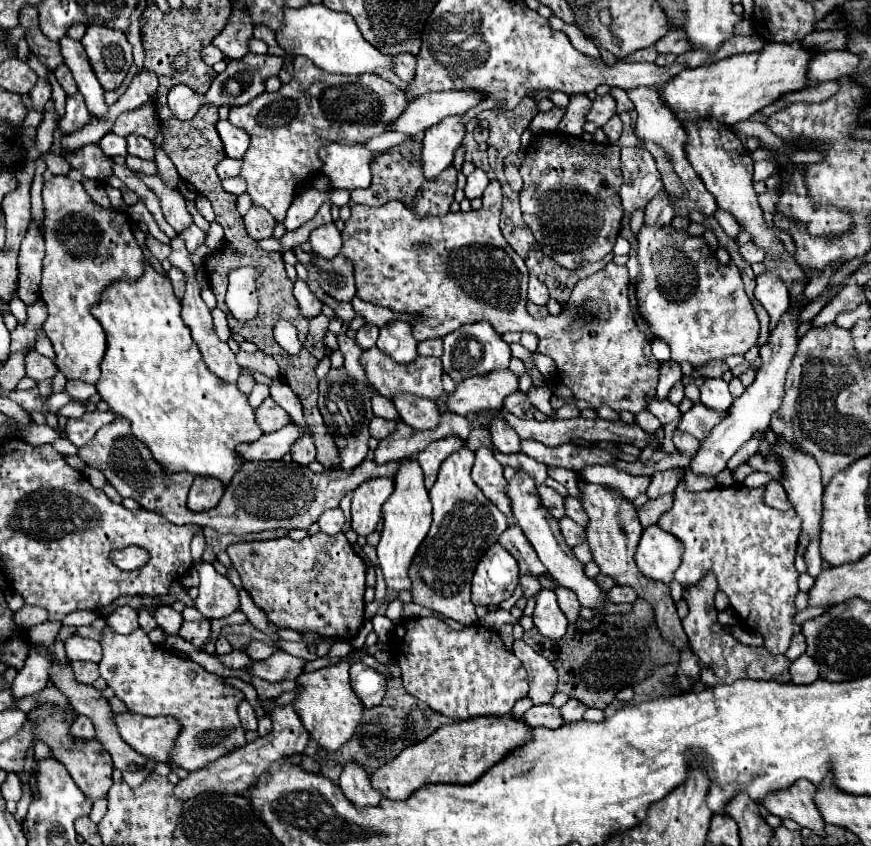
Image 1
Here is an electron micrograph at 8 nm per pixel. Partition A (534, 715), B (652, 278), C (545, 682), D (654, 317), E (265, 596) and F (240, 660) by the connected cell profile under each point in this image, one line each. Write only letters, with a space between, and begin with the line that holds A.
A
B D
C
E
F

